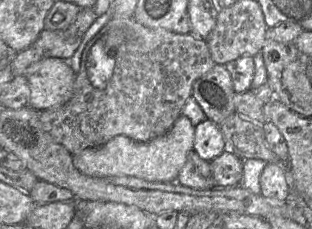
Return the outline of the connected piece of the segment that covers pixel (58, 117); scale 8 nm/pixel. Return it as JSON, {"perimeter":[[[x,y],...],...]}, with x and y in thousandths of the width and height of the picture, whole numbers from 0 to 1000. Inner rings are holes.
{"perimeter":[[[426,74],[359,79],[272,197],[221,437],[192,463],[125,485],[125,524],[138,568],[231,677],[330,633],[378,590],[436,620],[478,620],[551,559],[615,419],[619,362],[686,284],[660,179],[615,144],[571,148],[522,122],[478,122]]]}

